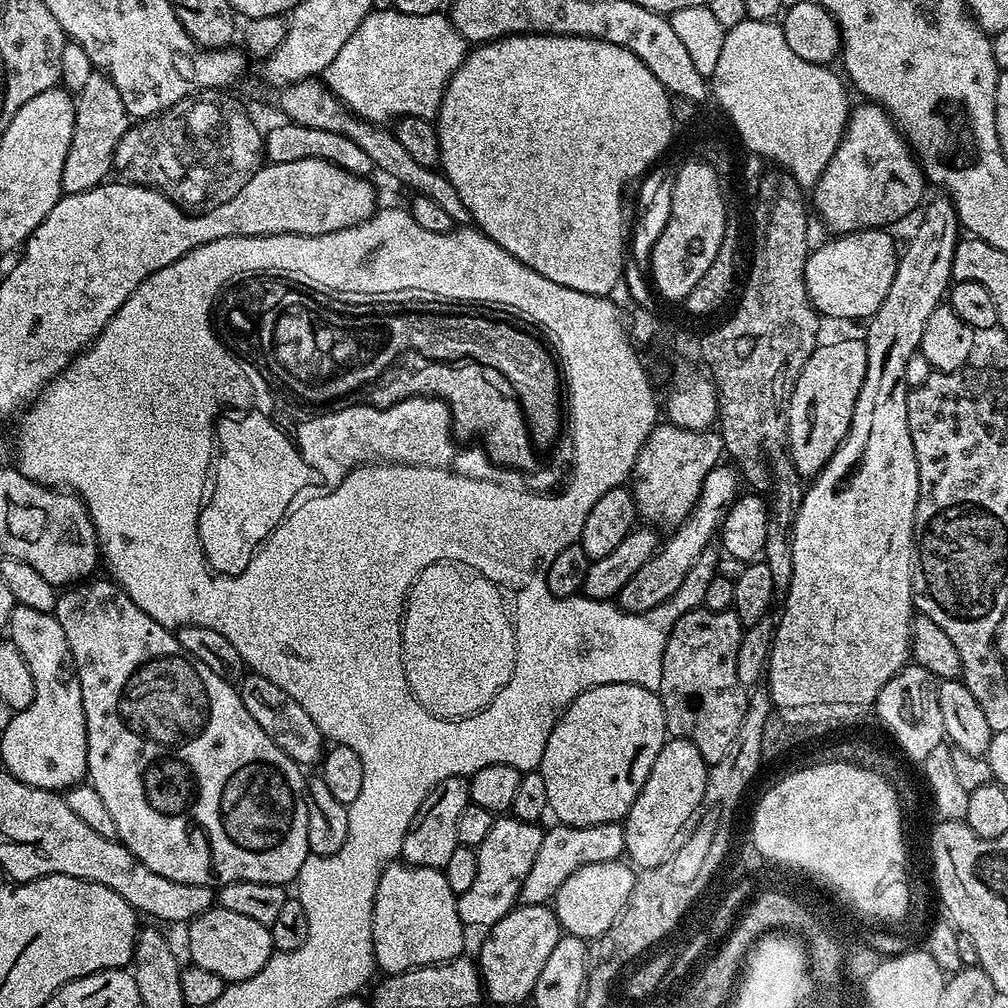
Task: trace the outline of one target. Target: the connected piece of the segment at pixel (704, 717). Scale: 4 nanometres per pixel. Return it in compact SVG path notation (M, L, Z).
M703 606L690 610L674 622L668 635L662 658L662 682L658 695L662 710L666 710L669 737L688 740L702 754L709 766L729 759L733 751L742 718L748 709L749 689L738 678L738 646L744 637L745 625L734 610L715 612Z

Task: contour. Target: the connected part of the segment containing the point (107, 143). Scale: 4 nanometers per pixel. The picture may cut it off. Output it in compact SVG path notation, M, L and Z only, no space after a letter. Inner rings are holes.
M94 70L75 97L76 118L70 150L66 154L66 166L62 166L62 189L65 193L85 192L105 183L109 179L108 171L114 168L114 154L122 134L130 127L130 117L118 94L118 86L99 70Z

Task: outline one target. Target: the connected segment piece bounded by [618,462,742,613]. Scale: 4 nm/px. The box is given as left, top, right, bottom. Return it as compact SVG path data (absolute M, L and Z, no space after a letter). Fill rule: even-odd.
M721 462L706 474L704 485L699 494L696 508L681 523L677 525L671 533L669 540L665 539L661 543L658 551L646 562L646 566L639 568L622 586L618 597L618 603L626 612L648 612L651 608L658 607L662 602L666 602L679 590L686 574L690 574L690 566L698 562L702 550L717 539L722 521L728 517L732 510L732 505L736 503L741 495L742 476L731 463Z

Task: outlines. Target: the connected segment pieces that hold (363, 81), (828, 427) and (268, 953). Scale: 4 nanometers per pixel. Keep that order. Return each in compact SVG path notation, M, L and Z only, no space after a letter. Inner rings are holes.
M373 9L362 20L349 41L338 50L333 62L321 73L324 84L356 116L376 123L389 123L401 116L433 119L440 111L441 99L449 78L456 72L468 53L468 43L441 11L434 14L404 14L396 9Z
M860 338L821 343L810 354L806 366L802 366L802 374L798 374L798 382L788 400L788 452L796 464L797 474L802 478L817 476L828 459L840 449L850 430L854 402L858 402L858 390L862 390L862 378L866 378L866 346Z
M213 906L209 912L202 914L197 920L187 925L188 931L188 956L193 965L202 970L210 970L210 974L218 974L225 982L245 980L262 966L272 955L272 930L269 925L262 922L253 922L243 914L234 914L234 910L226 910Z

